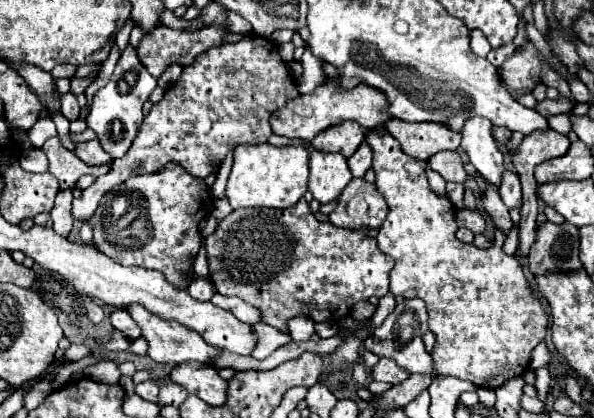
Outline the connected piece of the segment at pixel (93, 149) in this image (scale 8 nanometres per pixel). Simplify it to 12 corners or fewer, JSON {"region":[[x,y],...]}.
{"region":[[97,140],[77,142],[75,156],[89,166],[111,162]]}

